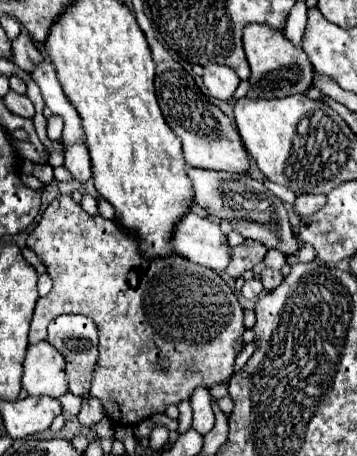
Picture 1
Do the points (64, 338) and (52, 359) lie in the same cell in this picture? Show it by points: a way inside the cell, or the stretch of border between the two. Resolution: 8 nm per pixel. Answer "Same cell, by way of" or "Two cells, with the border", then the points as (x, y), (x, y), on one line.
Two cells, with the border (47, 341), (58, 352), (61, 352), (65, 358), (65, 375), (68, 379), (69, 393)

